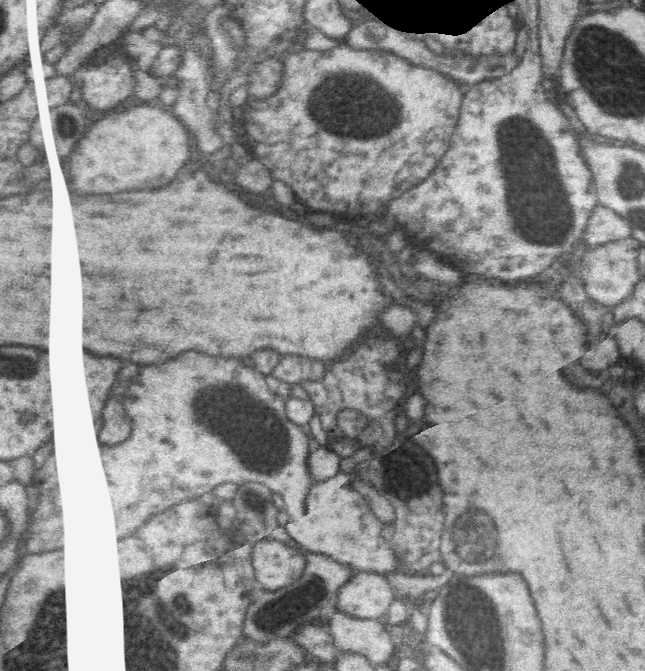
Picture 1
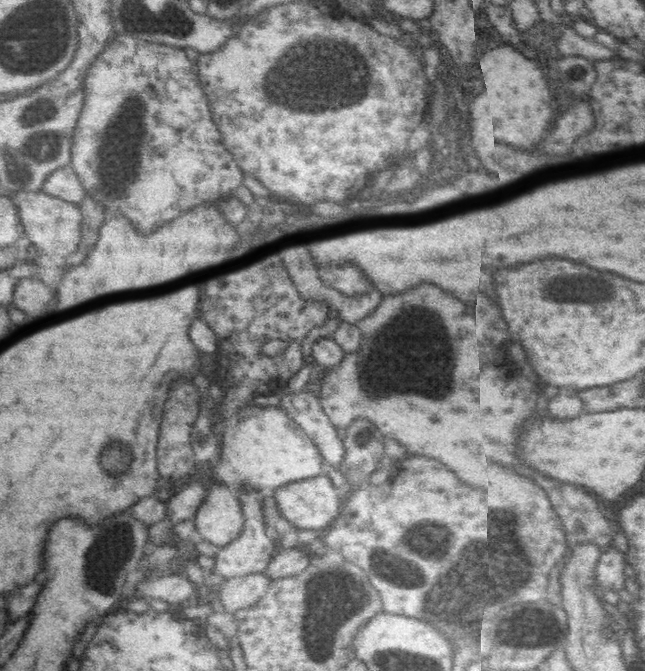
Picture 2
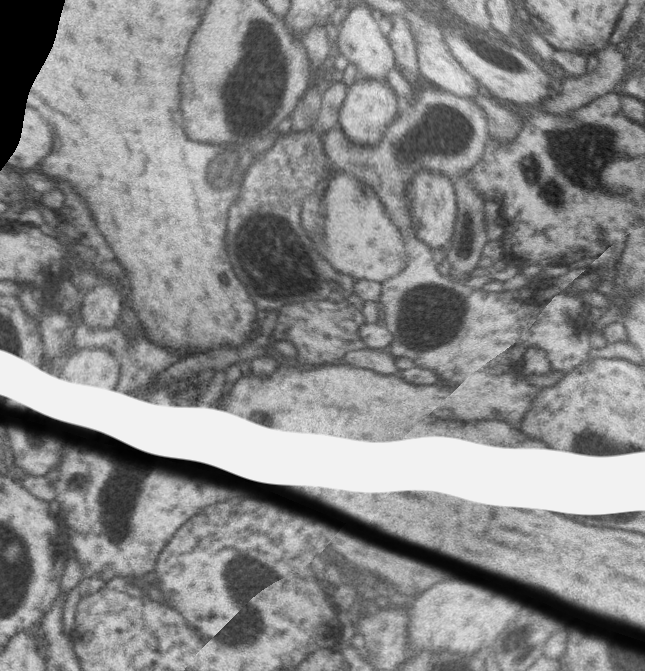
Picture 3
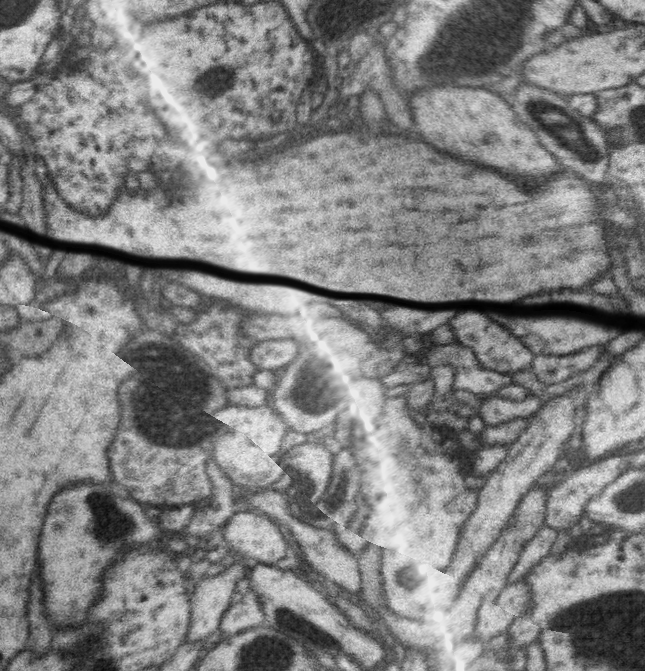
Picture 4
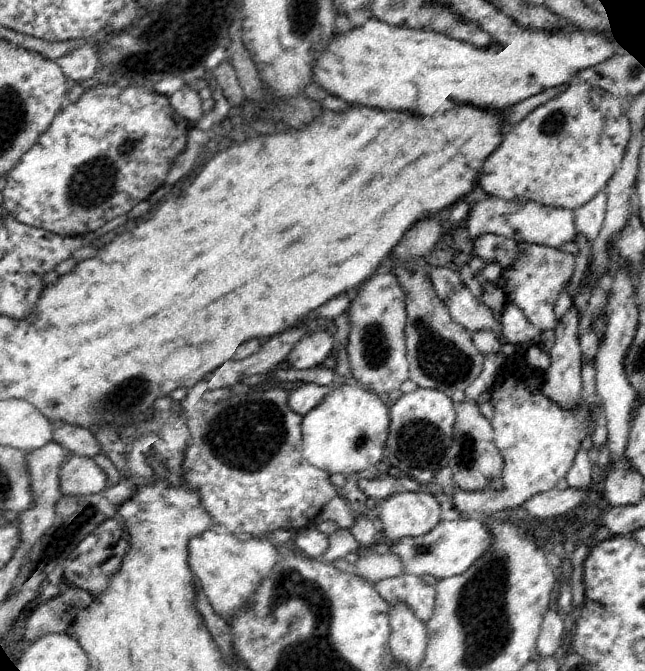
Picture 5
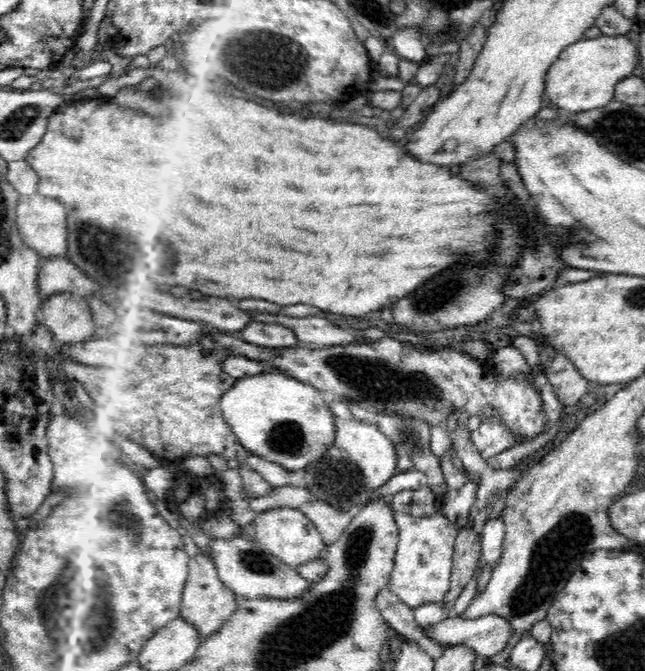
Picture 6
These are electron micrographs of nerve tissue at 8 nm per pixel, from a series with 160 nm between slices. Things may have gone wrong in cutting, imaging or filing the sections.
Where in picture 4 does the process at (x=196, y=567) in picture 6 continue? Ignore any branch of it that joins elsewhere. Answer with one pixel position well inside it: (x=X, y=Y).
(x=244, y=615)

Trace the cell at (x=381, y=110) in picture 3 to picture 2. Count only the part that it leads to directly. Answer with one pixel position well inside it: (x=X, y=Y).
(x=221, y=518)

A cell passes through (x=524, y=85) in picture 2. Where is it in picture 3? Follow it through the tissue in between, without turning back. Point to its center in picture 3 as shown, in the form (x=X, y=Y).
(x=471, y=614)

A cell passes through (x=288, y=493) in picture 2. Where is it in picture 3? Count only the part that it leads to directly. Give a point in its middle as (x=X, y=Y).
(x=434, y=207)

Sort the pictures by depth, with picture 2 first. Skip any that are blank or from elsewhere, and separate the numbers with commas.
2, 1, 3, 4, 5, 6

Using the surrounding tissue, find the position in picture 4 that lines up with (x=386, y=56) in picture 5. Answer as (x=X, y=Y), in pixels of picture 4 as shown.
(x=514, y=152)

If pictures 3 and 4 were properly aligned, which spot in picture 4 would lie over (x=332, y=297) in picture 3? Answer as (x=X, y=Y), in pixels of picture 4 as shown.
(x=226, y=383)

